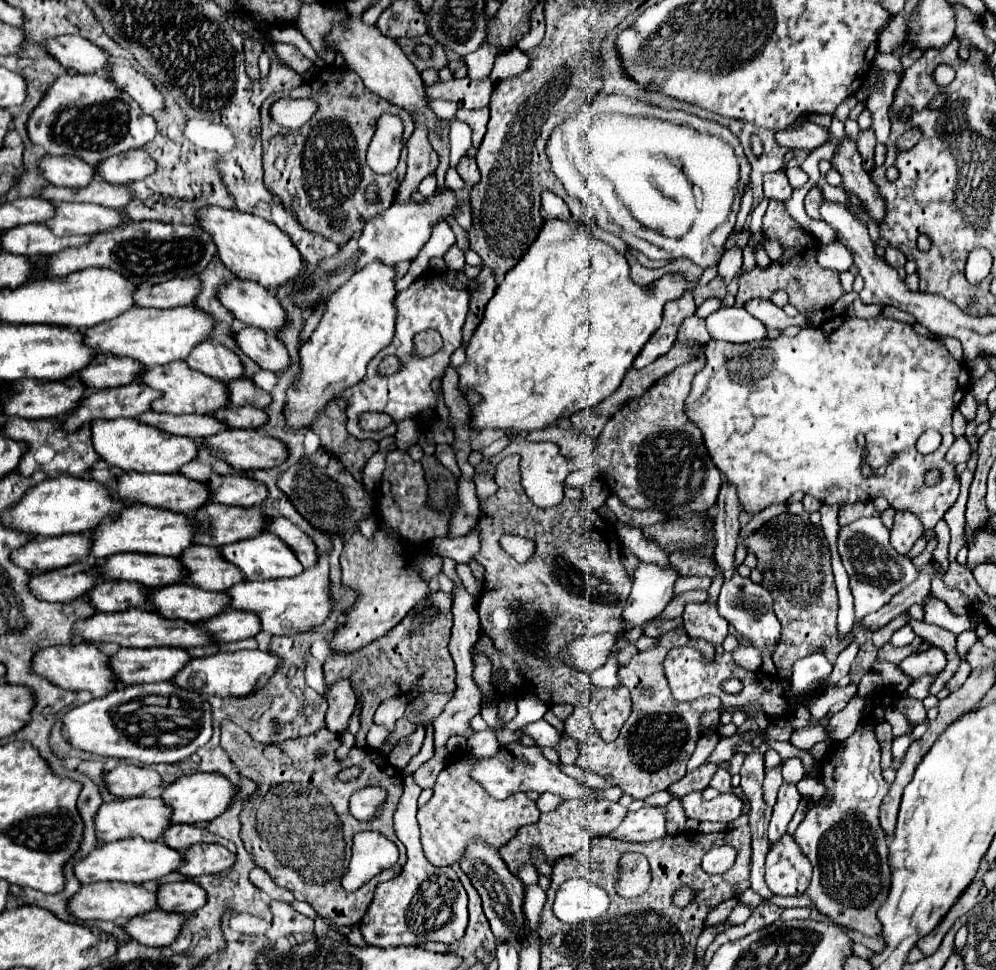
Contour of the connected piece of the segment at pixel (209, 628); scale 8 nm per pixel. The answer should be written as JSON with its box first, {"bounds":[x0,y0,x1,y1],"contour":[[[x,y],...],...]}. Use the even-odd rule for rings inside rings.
{"bounds":[204,610,262,642],"contour":[[[226,610],[220,616],[208,620],[204,628],[218,642],[236,642],[236,640],[256,636],[262,630],[262,624],[256,612]]]}

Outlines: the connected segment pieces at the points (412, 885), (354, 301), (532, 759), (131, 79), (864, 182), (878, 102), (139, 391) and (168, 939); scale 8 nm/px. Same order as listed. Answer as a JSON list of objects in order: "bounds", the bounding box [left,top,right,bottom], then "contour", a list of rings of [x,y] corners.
[{"bounds":[362,776,468,948],"contour":[[[412,776],[404,778],[404,794],[400,798],[398,810],[394,814],[396,836],[408,850],[408,862],[404,870],[388,880],[380,882],[374,892],[374,900],[370,902],[370,910],[366,918],[362,918],[362,934],[366,944],[388,948],[388,946],[420,946],[424,942],[446,942],[452,944],[460,940],[468,926],[468,898],[462,888],[456,872],[452,868],[436,868],[432,866],[420,846],[420,832],[416,822],[418,796],[422,788],[414,784]]]},{"bounds":[286,260,398,426],"contour":[[[380,260],[366,264],[328,298],[326,312],[318,328],[312,332],[310,340],[300,350],[302,374],[288,390],[286,408],[290,410],[290,426],[310,426],[324,410],[324,406],[330,400],[338,398],[342,388],[348,388],[362,380],[362,376],[366,374],[366,364],[394,338],[394,324],[398,318],[394,300],[396,266],[382,264]]]},{"bounds":[470,744,600,800],"contour":[[[508,744],[504,748],[500,748],[494,756],[474,764],[470,776],[474,776],[474,780],[496,800],[504,800],[508,796],[512,796],[514,792],[528,792],[528,790],[536,790],[536,792],[552,792],[558,794],[566,800],[570,798],[580,798],[580,800],[600,800],[598,790],[586,788],[582,786],[578,780],[574,780],[572,776],[566,776],[556,764],[548,762],[540,748],[536,746],[522,746],[522,744]]]},{"bounds":[108,64,164,112],"contour":[[[110,64],[108,76],[118,84],[118,88],[128,92],[140,104],[142,112],[164,108],[164,98],[162,98],[160,90],[152,84],[152,80],[148,76],[136,72],[132,66]]]},{"bounds":[832,136,886,224],"contour":[[[848,136],[838,140],[838,144],[840,148],[838,154],[832,158],[832,166],[840,172],[842,186],[850,194],[858,196],[860,204],[866,206],[876,224],[882,224],[882,220],[886,218],[886,200],[880,196],[876,184],[870,180],[870,174],[864,170],[856,144]]]},{"bounds":[868,70,902,142],"contour":[[[870,70],[870,76],[868,80],[870,82],[884,82],[882,88],[878,88],[870,100],[868,100],[868,110],[872,112],[874,116],[874,124],[872,128],[876,130],[876,140],[878,142],[886,142],[888,134],[890,134],[890,108],[892,108],[892,102],[894,102],[894,94],[896,94],[896,88],[900,86],[902,82],[902,72],[880,72],[880,74],[874,74]]]},{"bounds":[62,382,160,432],"contour":[[[140,382],[118,388],[104,388],[86,396],[86,400],[82,400],[82,408],[62,420],[62,426],[66,432],[78,432],[84,424],[90,424],[98,418],[138,418],[150,410],[152,400],[156,398],[160,398],[160,392]]]},{"bounds":[124,910,188,946],"contour":[[[158,910],[158,912],[146,912],[146,916],[136,916],[134,920],[126,922],[124,928],[140,944],[168,946],[174,944],[174,940],[180,936],[186,918],[188,918],[186,914]]]}]

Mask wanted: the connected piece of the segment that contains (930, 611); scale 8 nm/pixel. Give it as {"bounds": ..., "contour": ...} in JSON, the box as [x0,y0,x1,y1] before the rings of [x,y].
{"bounds":[922,594,976,634],"contour":[[[928,594],[922,602],[922,610],[924,610],[924,622],[928,624],[936,624],[942,626],[954,634],[960,634],[964,630],[976,630],[976,624],[972,624],[968,614],[956,616],[952,614],[952,610],[938,598],[934,598],[932,594]]]}

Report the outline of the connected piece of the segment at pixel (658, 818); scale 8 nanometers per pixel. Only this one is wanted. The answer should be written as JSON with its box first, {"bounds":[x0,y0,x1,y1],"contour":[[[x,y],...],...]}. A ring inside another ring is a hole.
{"bounds":[610,806,668,842],"contour":[[[644,806],[638,812],[630,812],[610,836],[622,840],[646,842],[666,836],[666,828],[668,828],[666,806]]]}

